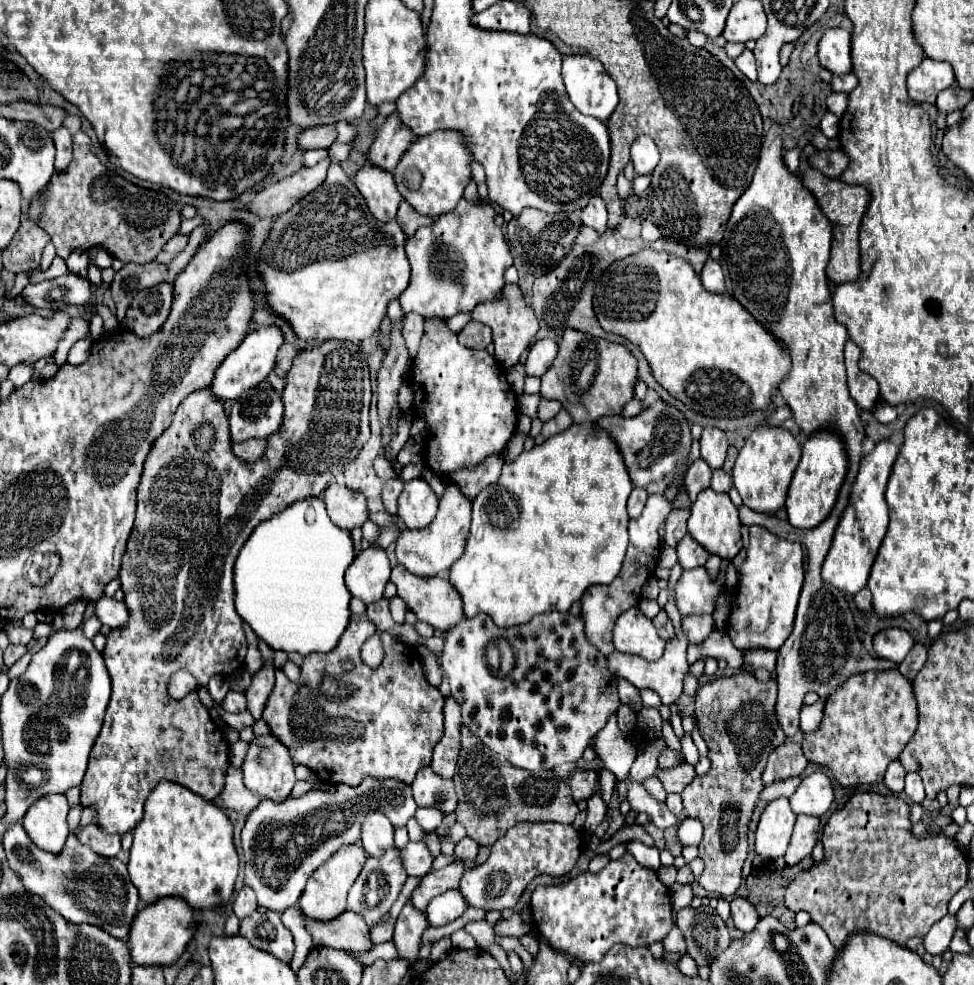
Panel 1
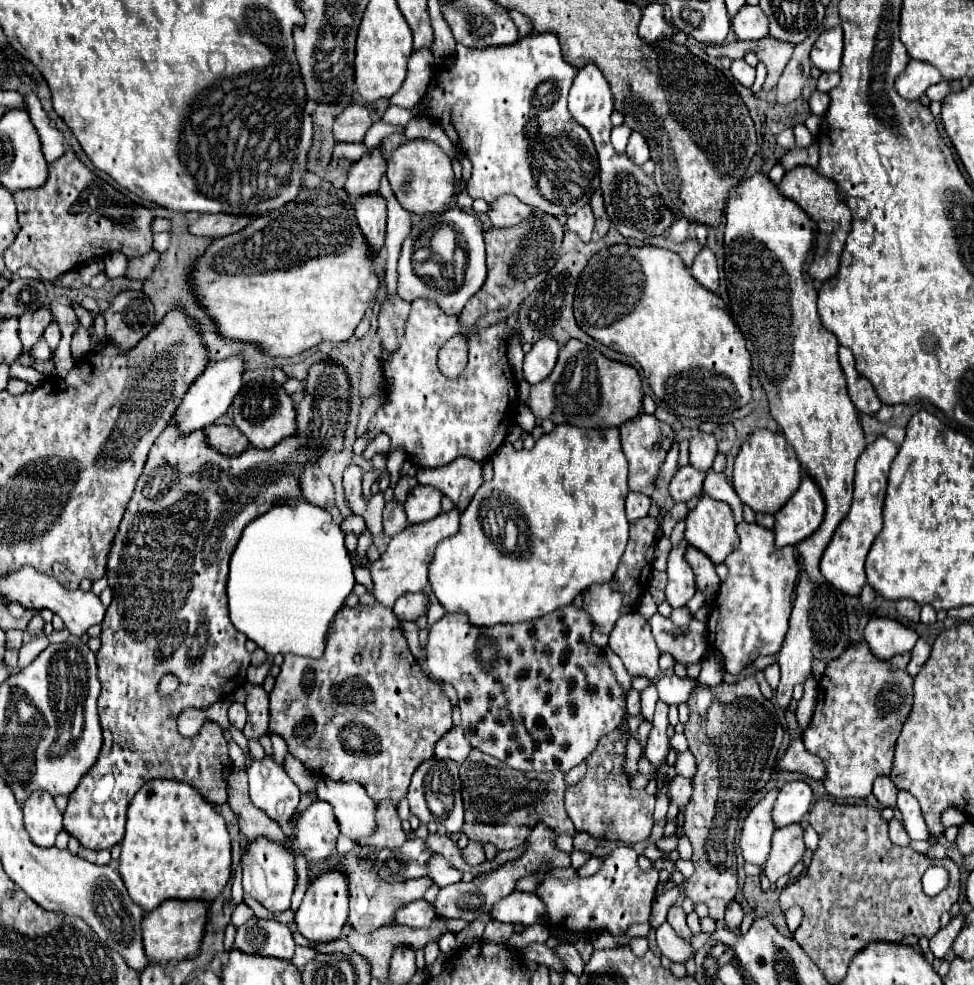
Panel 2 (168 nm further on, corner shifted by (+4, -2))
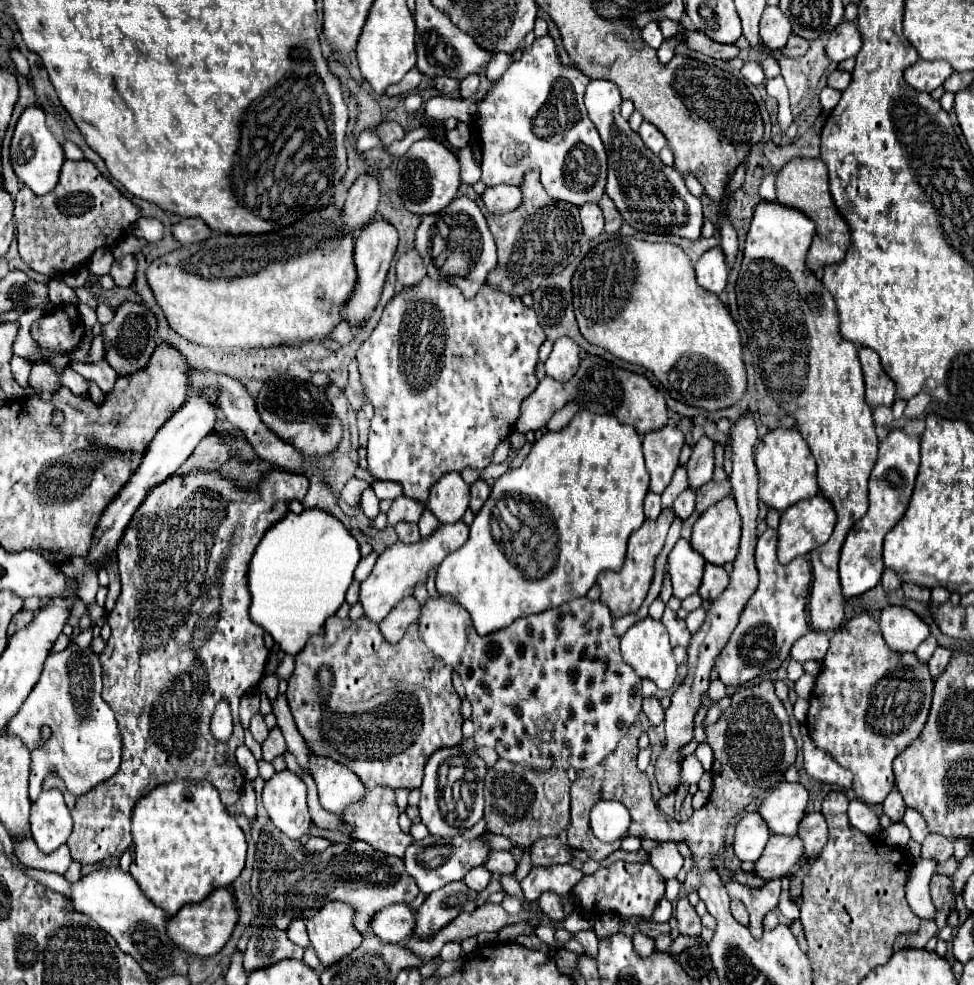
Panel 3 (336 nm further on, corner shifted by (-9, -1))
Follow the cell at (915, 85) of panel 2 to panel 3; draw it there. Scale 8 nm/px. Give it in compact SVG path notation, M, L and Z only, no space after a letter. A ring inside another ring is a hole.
M918 60L914 66L910 66L904 74L904 80L918 92L932 92L938 86L942 86L950 74L952 66L948 62L928 62L928 60Z

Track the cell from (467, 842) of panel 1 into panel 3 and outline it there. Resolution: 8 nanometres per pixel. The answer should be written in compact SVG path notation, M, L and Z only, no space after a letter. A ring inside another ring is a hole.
M490 850L488 858L484 862L484 868L490 872L498 872L498 874L512 874L516 870L516 862L514 862L512 854L506 850L502 850L502 852Z

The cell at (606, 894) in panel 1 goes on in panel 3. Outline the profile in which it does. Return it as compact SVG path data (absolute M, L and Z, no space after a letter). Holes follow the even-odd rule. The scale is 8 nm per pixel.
M618 860L614 866L610 868L600 868L590 876L584 876L574 888L572 888L572 896L578 900L580 908L584 912L594 912L594 914L602 914L602 912L616 912L622 916L642 916L642 918L650 918L654 908L660 904L660 900L664 898L666 892L666 880L662 878L662 874L650 866L650 864L628 864L624 860Z

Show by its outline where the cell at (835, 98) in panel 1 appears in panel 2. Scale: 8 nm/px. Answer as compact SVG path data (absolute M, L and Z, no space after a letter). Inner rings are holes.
M813 91L811 97L809 97L809 107L815 115L823 117L827 107L829 107L829 95L827 93L821 93L821 91Z

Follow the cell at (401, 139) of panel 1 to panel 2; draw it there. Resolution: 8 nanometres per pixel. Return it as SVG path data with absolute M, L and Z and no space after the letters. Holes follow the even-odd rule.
M371 149L363 159L359 159L357 163L351 165L347 183L345 183L345 191L351 195L351 199L359 199L363 195L369 193L377 193L379 189L379 181L381 175L385 173L385 159L381 157L379 149Z

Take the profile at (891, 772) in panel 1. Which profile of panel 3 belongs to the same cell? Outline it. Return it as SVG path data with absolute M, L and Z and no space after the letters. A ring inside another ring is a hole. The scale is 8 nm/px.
M894 788L894 790L886 796L886 800L882 802L882 808L884 808L884 814L886 814L886 816L890 816L892 820L900 822L902 816L904 816L904 810L906 810L906 804L904 804L902 794Z

